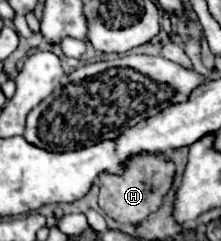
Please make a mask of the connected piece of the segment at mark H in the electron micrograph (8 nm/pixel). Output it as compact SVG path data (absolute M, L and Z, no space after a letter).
M140 153L140 157L132 157L132 161L128 161L128 169L124 169L124 173L120 175L100 173L98 205L116 223L140 225L148 215L160 209L164 195L172 187L174 175L176 175L176 165L170 159L152 157L152 153Z

